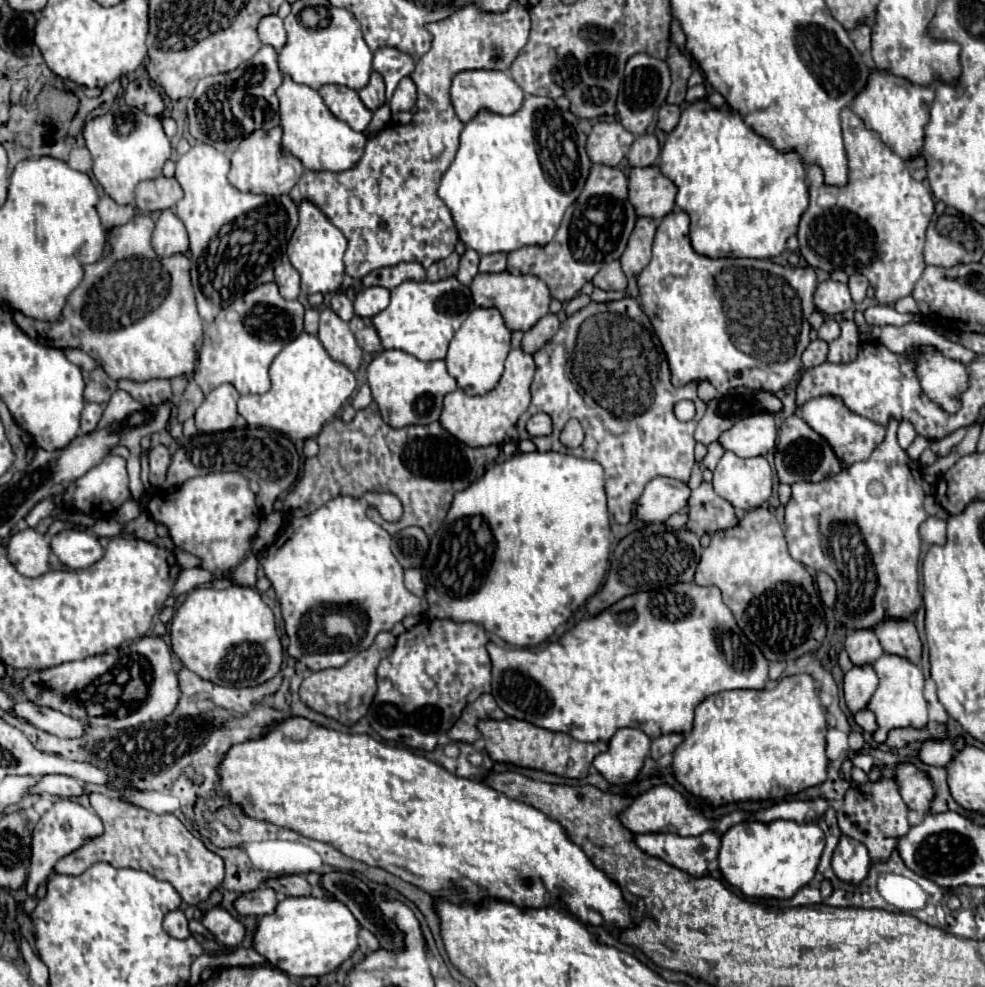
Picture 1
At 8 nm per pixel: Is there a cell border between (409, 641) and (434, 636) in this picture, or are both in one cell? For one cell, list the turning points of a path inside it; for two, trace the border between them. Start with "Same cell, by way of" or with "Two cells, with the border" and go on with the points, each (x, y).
Same cell, by way of (421, 639)

